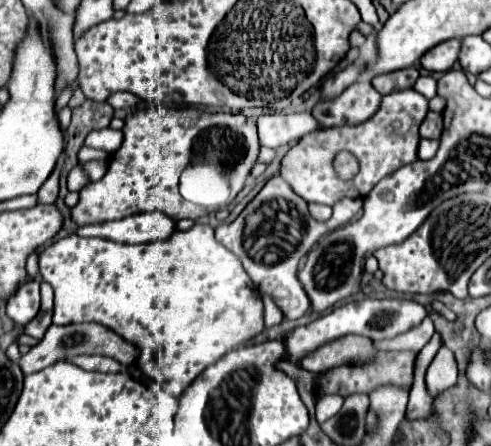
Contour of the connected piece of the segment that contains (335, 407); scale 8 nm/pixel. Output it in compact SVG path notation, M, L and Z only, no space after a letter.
M326 395L326 397L318 399L318 403L316 403L317 422L322 423L322 421L336 415L340 411L340 407L342 407L342 401L344 399L340 395Z

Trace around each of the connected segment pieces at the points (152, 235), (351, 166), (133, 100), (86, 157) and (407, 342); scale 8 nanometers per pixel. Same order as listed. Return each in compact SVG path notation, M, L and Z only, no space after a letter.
M136 213L132 217L124 217L118 221L106 221L98 225L78 227L78 235L84 237L104 237L118 243L154 243L164 241L176 231L174 221L160 213Z
M338 153L338 157L336 157L334 163L336 163L336 171L344 179L350 179L358 171L358 161L350 153Z
M116 93L116 95L112 95L112 99L108 103L114 109L134 109L140 105L140 99L132 93Z
M82 147L80 153L78 153L78 159L80 163L84 161L90 161L90 159L106 159L108 155L104 151L98 151L98 149L90 149L90 147Z
M426 317L420 325L412 327L410 331L390 339L390 341L378 341L376 347L382 351L414 351L418 353L434 335L434 323L430 317Z

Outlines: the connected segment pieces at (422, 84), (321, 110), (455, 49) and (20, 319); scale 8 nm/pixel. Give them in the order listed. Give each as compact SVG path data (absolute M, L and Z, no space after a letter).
M420 77L416 83L414 83L414 89L418 91L418 93L422 93L426 99L432 99L436 96L436 79L432 79L432 77Z
M356 81L340 97L330 103L318 103L312 111L320 127L336 127L342 123L364 123L380 109L382 95L370 81Z
M448 39L436 47L432 47L422 59L422 67L428 71L450 71L452 65L458 61L462 41L460 39Z
M28 281L24 283L18 293L8 301L6 315L20 327L24 327L30 319L36 317L40 309L40 283Z

